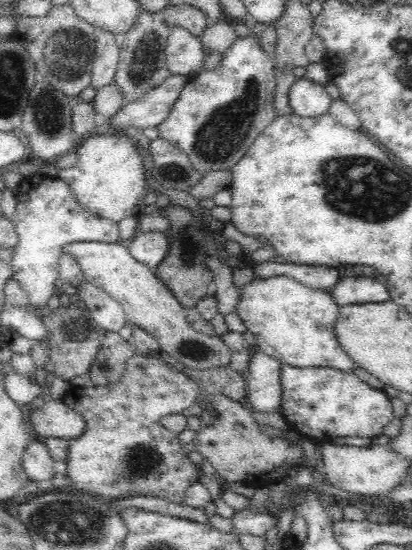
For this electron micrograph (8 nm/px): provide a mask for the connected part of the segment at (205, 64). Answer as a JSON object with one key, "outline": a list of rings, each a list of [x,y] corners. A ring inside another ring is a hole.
{"outline":[[[182,27],[170,30],[165,53],[171,74],[185,74],[189,78],[205,68],[214,68],[222,58],[222,53],[204,55],[200,36],[191,35]]]}

